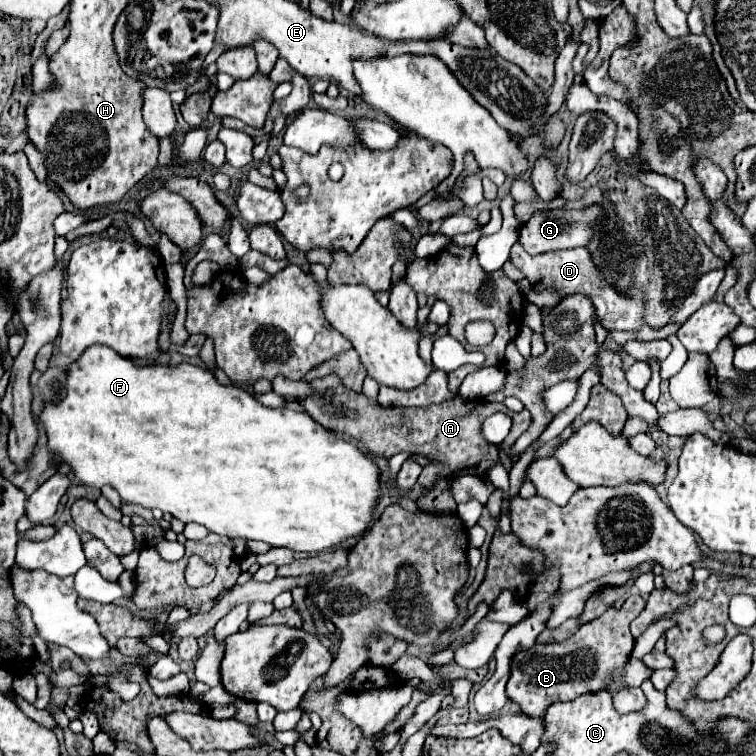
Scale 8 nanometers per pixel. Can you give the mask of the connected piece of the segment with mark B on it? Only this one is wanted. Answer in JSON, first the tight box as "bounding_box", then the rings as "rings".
{"bounding_box":[507,595,645,717],"rings":[[[633,595],[625,601],[621,609],[609,607],[601,617],[589,621],[575,633],[575,637],[569,637],[567,641],[561,643],[535,643],[531,649],[521,649],[519,653],[513,655],[511,659],[511,675],[507,681],[507,697],[515,701],[521,711],[529,717],[543,717],[545,709],[551,703],[557,701],[571,701],[579,697],[581,693],[597,693],[597,691],[609,691],[607,689],[607,677],[609,675],[623,675],[625,665],[629,663],[629,655],[633,649],[633,635],[629,631],[627,621],[631,623],[645,607],[645,601],[641,595]]]}

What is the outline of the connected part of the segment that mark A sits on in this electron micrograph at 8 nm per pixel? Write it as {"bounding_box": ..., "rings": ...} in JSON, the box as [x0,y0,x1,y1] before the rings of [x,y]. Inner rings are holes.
{"bounding_box":[299,377,531,489],"rings":[[[321,377],[313,379],[311,387],[315,391],[333,391],[333,397],[329,401],[323,401],[321,397],[305,397],[299,399],[299,403],[305,407],[305,411],[325,429],[347,435],[355,439],[363,449],[377,457],[393,457],[397,453],[421,453],[429,459],[429,463],[423,467],[421,475],[421,487],[431,489],[435,481],[443,477],[459,477],[459,475],[489,475],[489,471],[501,463],[501,451],[505,455],[511,455],[513,443],[519,435],[523,435],[531,427],[531,413],[523,409],[521,413],[513,413],[505,407],[505,403],[487,403],[487,401],[465,401],[463,397],[455,397],[449,401],[443,401],[439,405],[429,407],[391,407],[385,409],[377,405],[375,401],[369,401],[365,395],[349,393],[349,389],[341,389],[341,381],[337,377]],[[503,411],[513,419],[513,427],[507,435],[507,439],[501,445],[489,445],[483,441],[479,427],[481,421],[491,415]]]}

